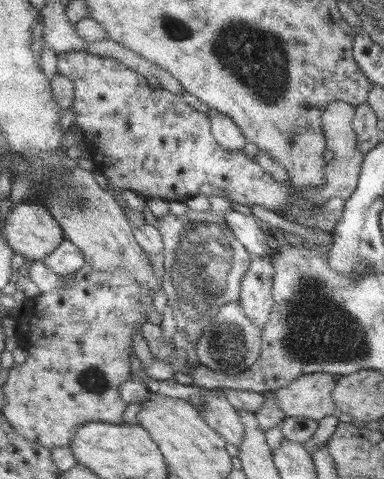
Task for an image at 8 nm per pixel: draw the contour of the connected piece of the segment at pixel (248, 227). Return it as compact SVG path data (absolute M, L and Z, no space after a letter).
M229 210L224 212L230 222L230 227L235 231L238 239L256 256L265 257L271 252L266 233L262 231L260 223L254 214L246 215L240 211Z

